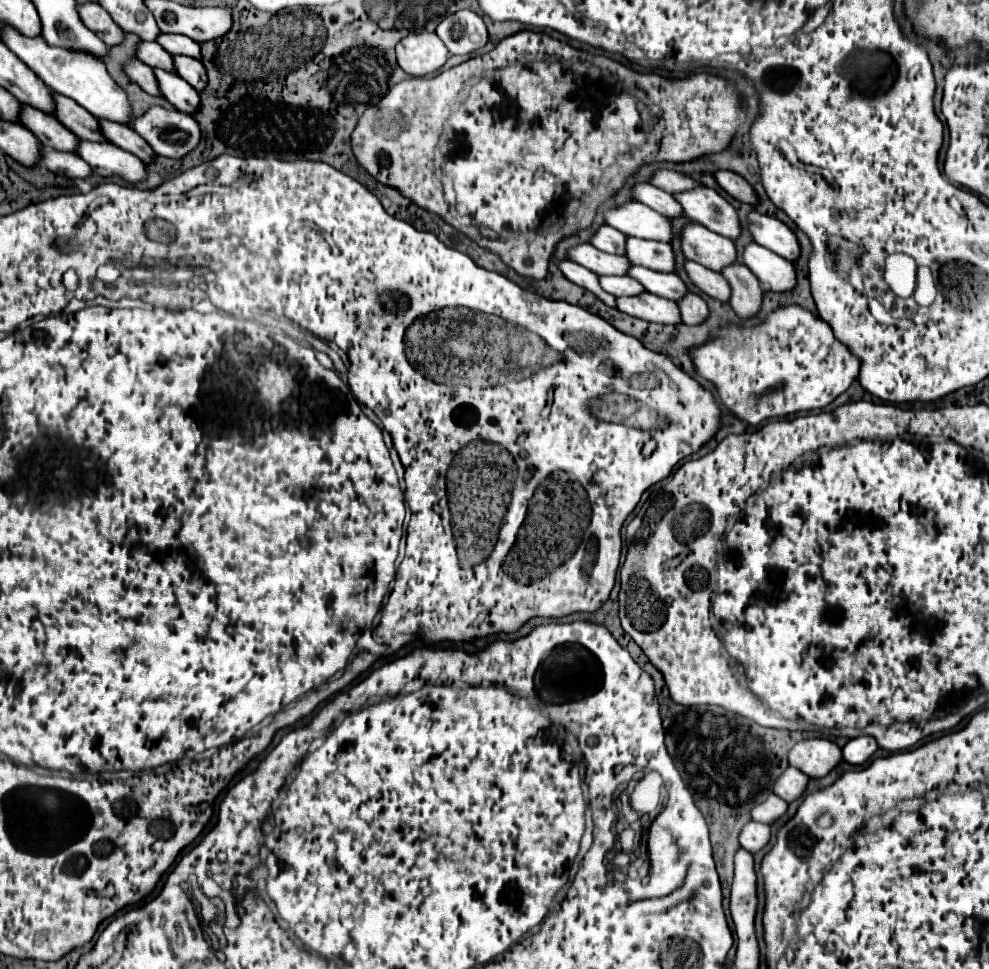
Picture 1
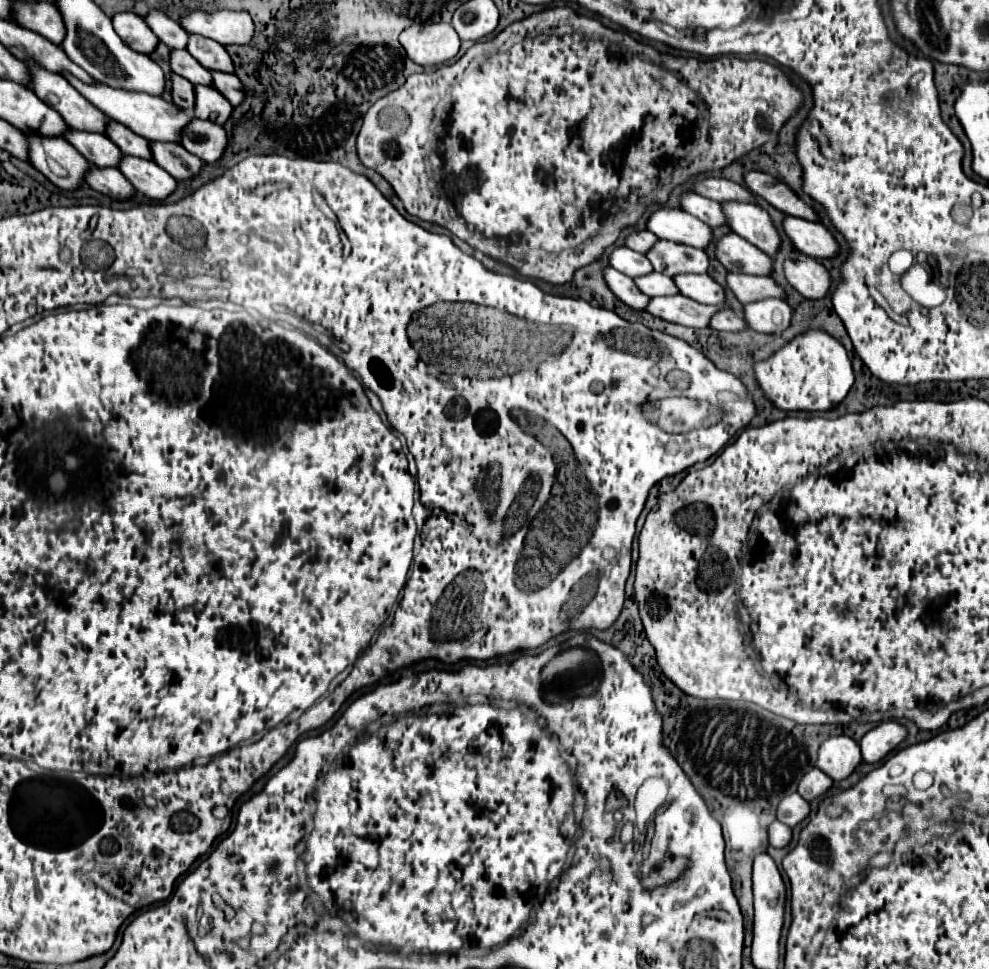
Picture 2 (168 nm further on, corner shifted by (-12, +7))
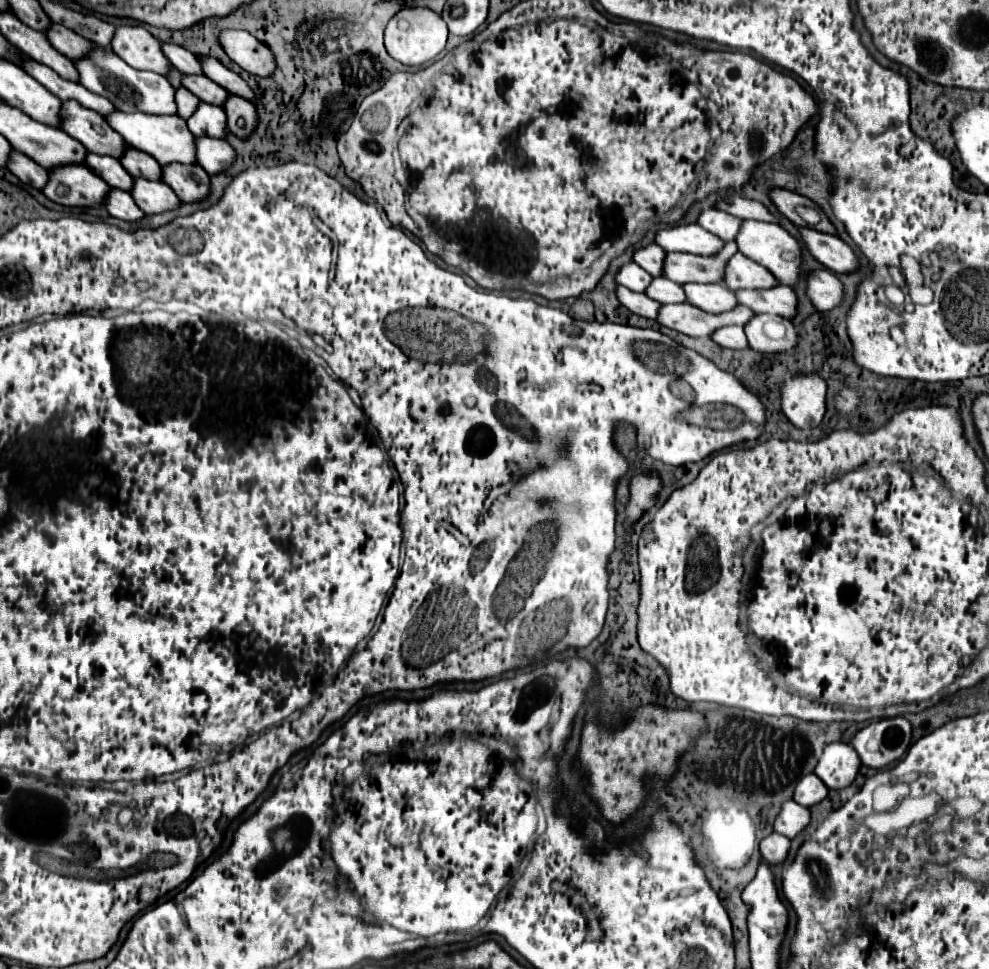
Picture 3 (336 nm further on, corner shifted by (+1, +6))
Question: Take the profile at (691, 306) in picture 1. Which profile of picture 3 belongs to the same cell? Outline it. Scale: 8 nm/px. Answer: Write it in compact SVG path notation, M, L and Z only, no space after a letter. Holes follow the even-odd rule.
M724 326L712 334L712 340L724 348L730 348L730 350L748 348L744 328L740 328L740 326Z

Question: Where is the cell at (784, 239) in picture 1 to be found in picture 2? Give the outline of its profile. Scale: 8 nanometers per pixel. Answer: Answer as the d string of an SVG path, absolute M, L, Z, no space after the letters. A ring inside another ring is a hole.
M787 215L783 219L783 231L791 239L791 243L797 251L801 251L813 259L835 257L839 251L837 241L821 223Z

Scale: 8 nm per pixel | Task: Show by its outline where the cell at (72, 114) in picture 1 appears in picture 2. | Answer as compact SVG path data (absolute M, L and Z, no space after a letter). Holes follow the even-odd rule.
M109 119L107 127L105 127L105 135L125 153L125 155L135 155L135 157L143 157L143 159L151 159L151 151L149 145L143 137L137 137L131 129L127 129L125 125Z

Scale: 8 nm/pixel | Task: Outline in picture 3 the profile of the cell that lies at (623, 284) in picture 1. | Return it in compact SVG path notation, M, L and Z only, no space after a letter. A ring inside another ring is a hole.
M664 276L660 278L654 278L652 284L648 286L646 294L662 304L680 304L680 302L686 302L686 294L684 294L684 288Z

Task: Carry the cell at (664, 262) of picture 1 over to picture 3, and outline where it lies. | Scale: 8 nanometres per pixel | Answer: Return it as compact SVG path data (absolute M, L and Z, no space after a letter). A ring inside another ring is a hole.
M728 242L724 246L724 250L716 256L696 256L696 254L686 254L686 252L684 254L670 252L666 256L664 276L678 282L678 284L722 282L728 258L736 252L738 252L736 242Z

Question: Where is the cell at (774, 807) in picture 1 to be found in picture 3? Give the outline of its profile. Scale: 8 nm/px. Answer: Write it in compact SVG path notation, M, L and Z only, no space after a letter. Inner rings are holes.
M788 800L788 802L784 802L782 812L778 814L778 818L774 822L774 830L792 840L800 832L804 832L808 828L808 824L810 824L810 810L796 804L794 800Z

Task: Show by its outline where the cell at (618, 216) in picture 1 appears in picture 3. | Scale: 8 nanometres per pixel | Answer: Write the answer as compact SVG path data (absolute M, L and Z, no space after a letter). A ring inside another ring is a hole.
M678 224L660 230L656 234L656 244L666 252L690 252L698 256L714 256L724 248L724 240L704 230L700 224Z

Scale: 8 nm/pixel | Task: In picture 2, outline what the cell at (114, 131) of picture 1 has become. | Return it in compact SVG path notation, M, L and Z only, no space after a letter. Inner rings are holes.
M149 141L153 161L161 165L167 173L171 173L177 181L191 179L201 169L201 159L187 153L179 143L167 141Z

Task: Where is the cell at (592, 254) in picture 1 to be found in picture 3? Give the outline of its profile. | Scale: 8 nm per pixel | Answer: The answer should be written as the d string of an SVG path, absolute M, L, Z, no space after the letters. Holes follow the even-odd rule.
M630 262L620 268L620 272L616 274L616 282L620 286L630 288L632 292L644 292L650 286L652 276L646 270L642 270L640 266L636 266L636 262Z

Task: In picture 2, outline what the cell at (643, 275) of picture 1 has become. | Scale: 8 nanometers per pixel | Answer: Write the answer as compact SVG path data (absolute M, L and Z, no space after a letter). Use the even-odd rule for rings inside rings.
M685 273L673 277L681 295L691 297L697 303L721 305L725 303L725 293L719 283L715 283L707 273Z

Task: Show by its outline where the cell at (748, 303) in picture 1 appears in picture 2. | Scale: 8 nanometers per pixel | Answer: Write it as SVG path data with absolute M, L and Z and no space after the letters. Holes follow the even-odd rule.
M775 297L747 303L745 321L759 333L781 333L791 323L791 307L783 299Z

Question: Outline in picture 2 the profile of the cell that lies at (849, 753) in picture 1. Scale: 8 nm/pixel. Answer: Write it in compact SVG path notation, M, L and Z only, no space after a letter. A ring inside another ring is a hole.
M887 721L877 725L869 733L865 733L863 739L859 741L863 761L865 763L881 761L889 751L893 751L905 739L905 735L907 735L905 727L901 727L897 721Z

